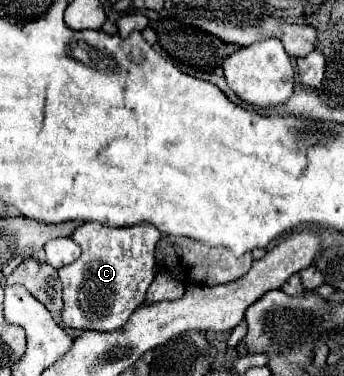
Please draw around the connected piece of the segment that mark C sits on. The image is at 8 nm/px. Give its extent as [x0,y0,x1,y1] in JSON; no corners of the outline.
[58,222,160,332]

